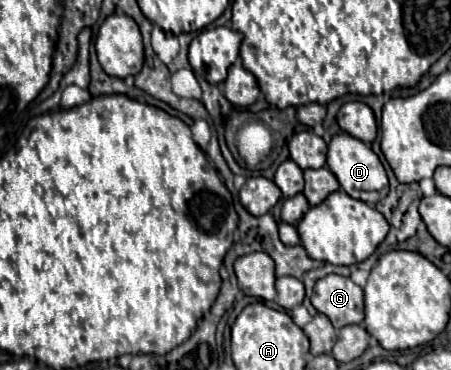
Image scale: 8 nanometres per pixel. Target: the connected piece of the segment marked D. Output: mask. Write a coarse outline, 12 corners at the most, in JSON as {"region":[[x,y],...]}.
{"region":[[341,132],[327,168],[341,188],[375,206],[387,192],[379,156]]}

